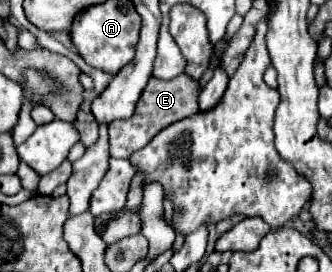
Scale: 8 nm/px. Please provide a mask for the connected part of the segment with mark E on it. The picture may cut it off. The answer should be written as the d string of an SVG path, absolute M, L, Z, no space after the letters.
M181 74L173 80L157 80L151 78L149 84L145 86L135 112L127 120L115 120L109 124L109 146L111 146L111 156L113 158L129 158L133 152L145 148L153 136L157 136L163 128L169 124L183 120L191 114L197 114L197 96L199 96L199 86L195 80L189 76Z

